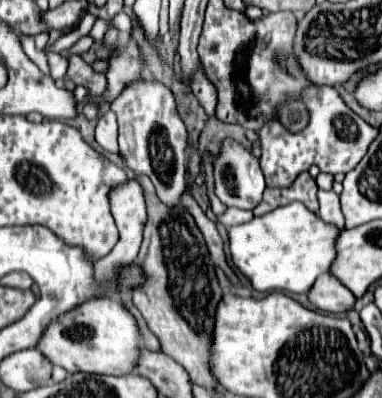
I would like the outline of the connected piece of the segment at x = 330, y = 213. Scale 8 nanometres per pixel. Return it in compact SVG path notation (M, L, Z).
M320 190L318 192L318 200L320 200L320 218L328 224L334 224L336 228L344 228L344 214L340 210L340 200L338 196L330 190L330 192L324 192Z

